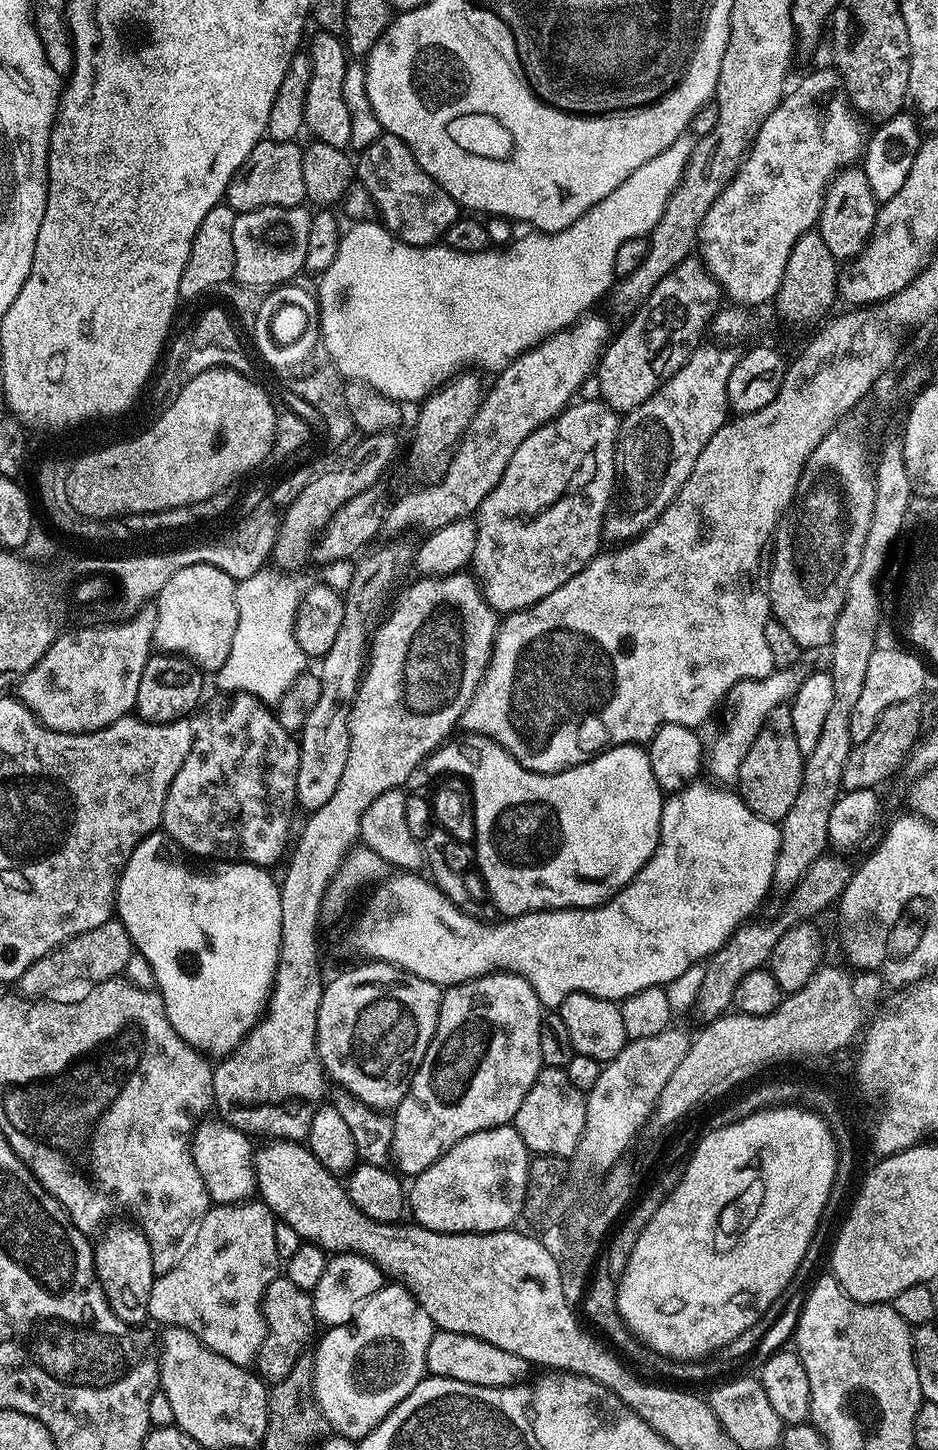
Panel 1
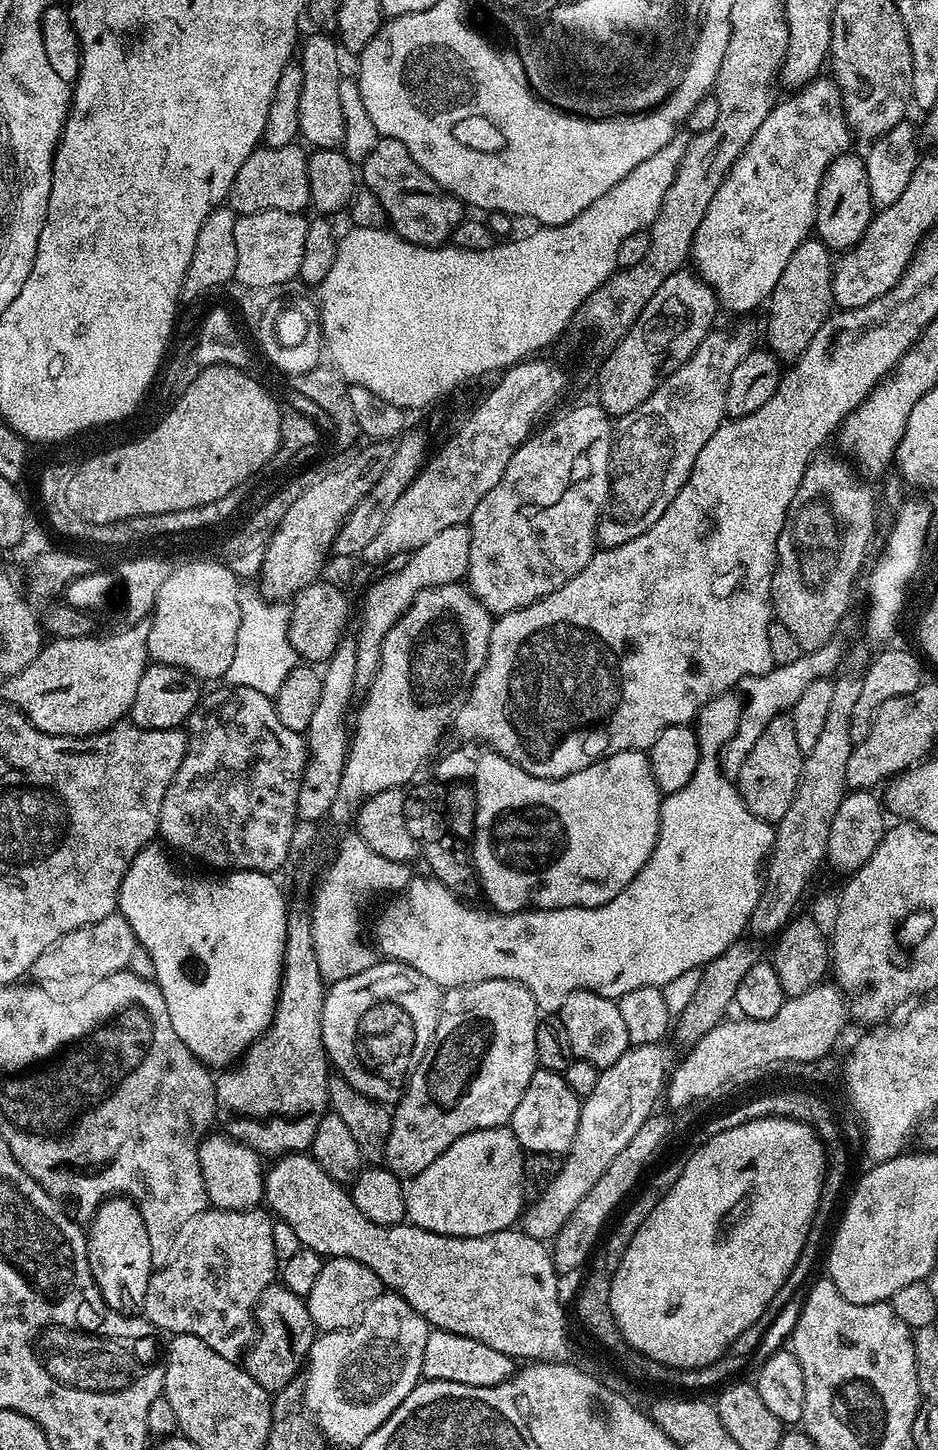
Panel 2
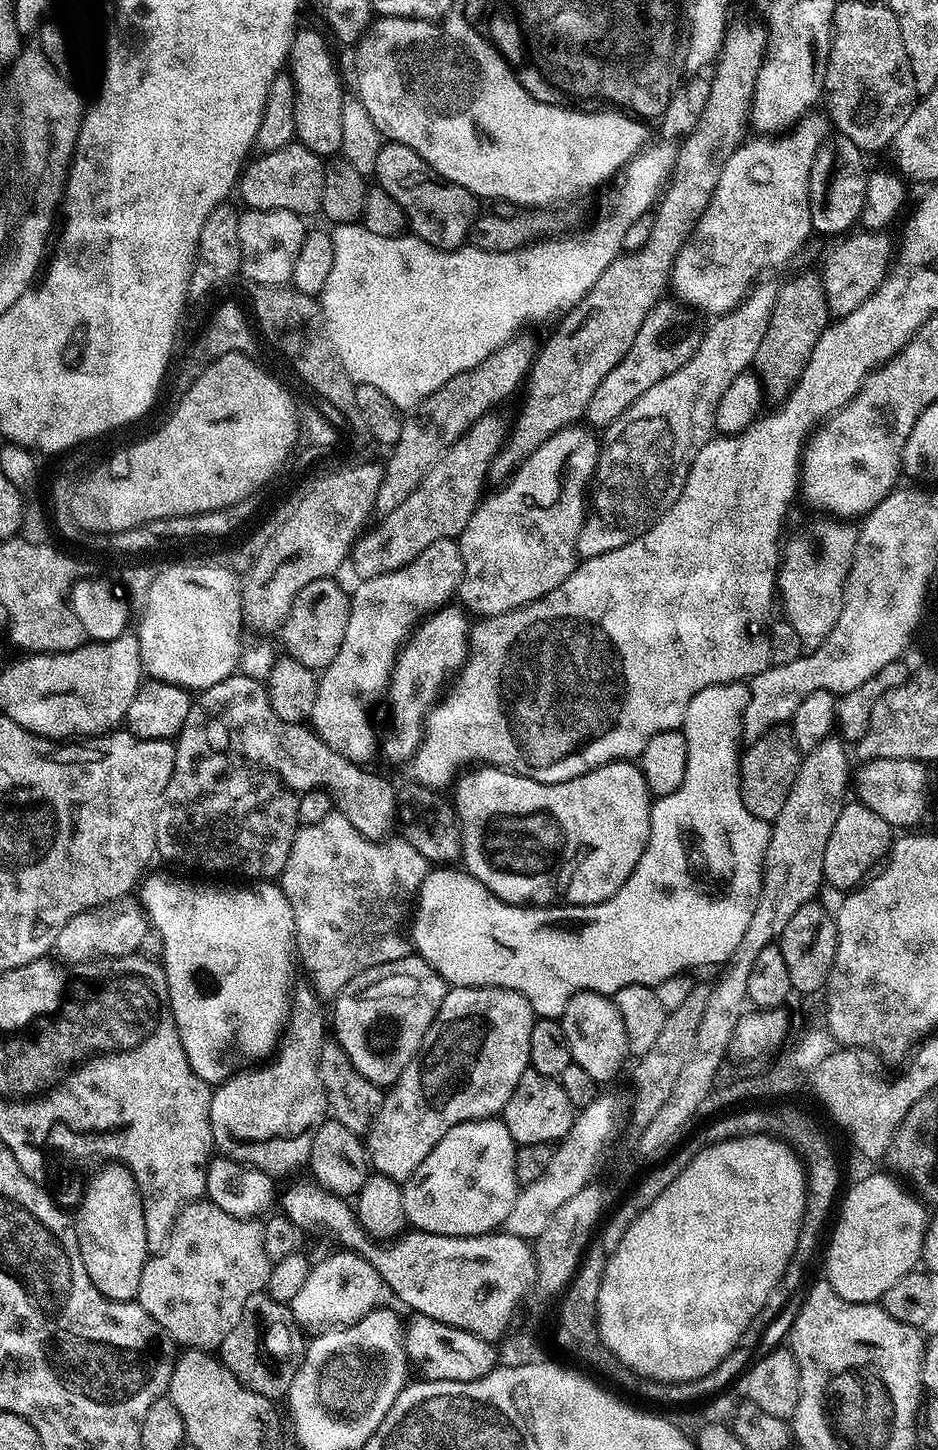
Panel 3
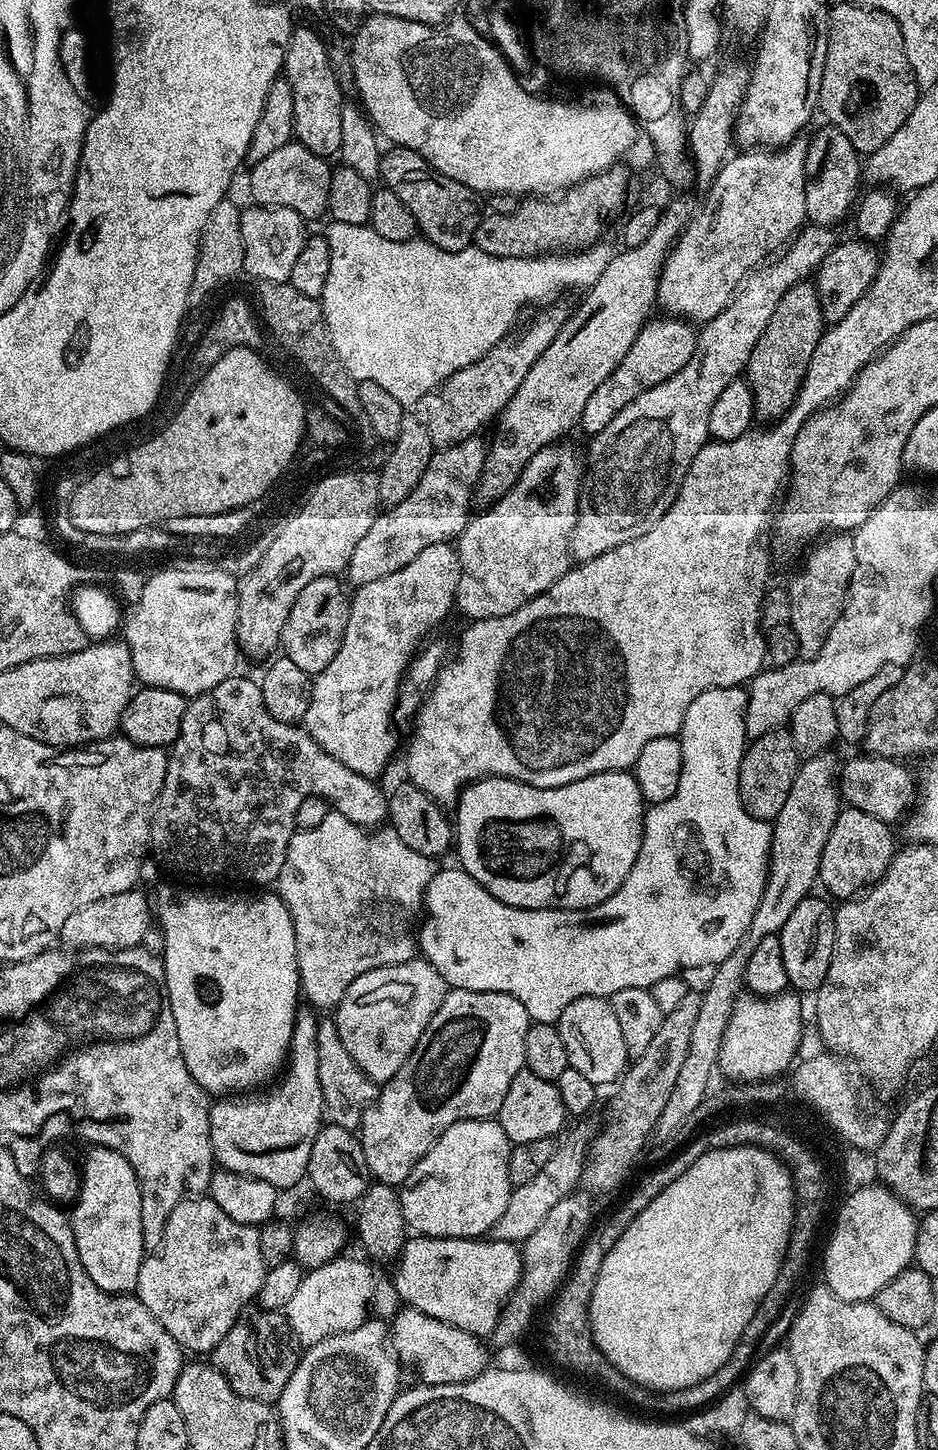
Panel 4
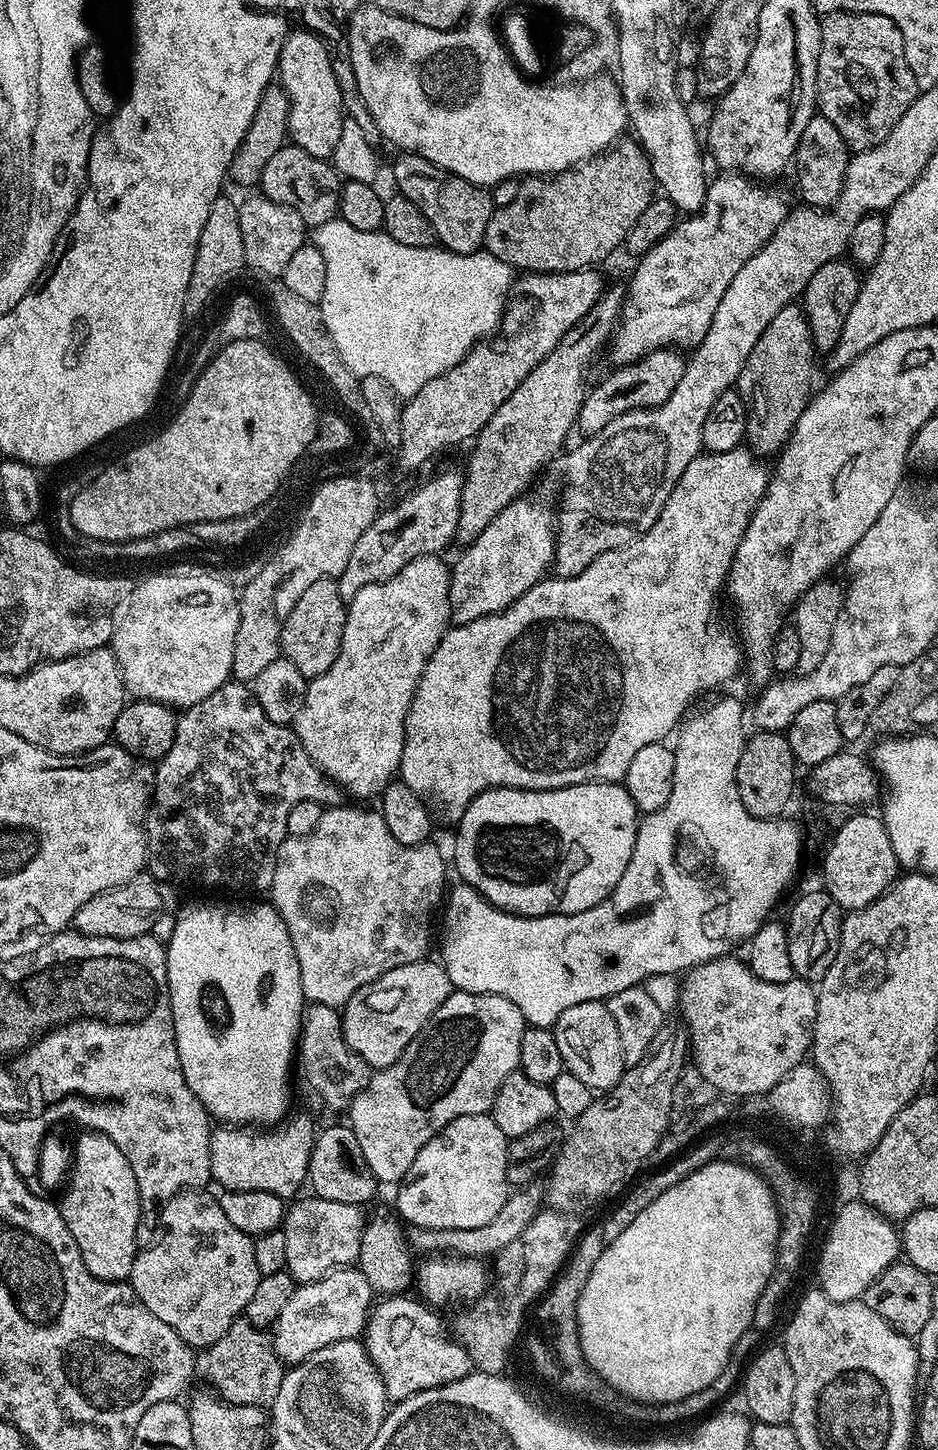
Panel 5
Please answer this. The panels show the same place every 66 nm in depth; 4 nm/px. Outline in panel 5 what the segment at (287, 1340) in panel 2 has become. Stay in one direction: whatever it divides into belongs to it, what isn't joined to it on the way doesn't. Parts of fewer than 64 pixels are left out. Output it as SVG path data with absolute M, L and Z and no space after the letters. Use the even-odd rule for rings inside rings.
M246 1318L234 1321L230 1330L218 1338L218 1342L203 1349L198 1356L198 1376L205 1380L207 1387L215 1392L227 1404L238 1406L254 1406L265 1410L271 1409L274 1398L278 1398L278 1390L282 1390L282 1378L286 1371L283 1360L278 1358L276 1347L272 1345L272 1336L265 1329L254 1326Z

